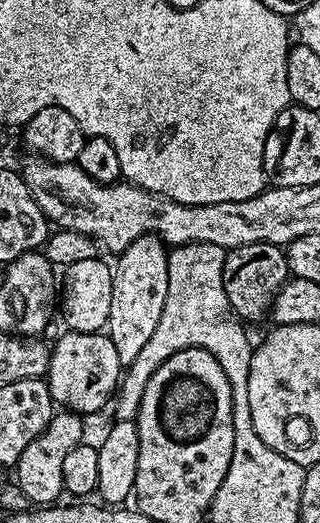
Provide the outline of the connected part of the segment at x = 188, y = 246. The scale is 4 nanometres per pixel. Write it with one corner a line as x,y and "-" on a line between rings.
183,243
175,246
167,257
168,293
160,321
152,332
152,337
145,342
136,359
124,367
122,378
118,381
118,390
112,399
113,418
133,420
138,414
140,397
144,395
144,385
148,377
172,357
174,351
183,351
195,346
196,339
190,332
190,323
194,331
213,345
224,341
224,336
232,329
232,323
226,320
230,311
230,302
222,288
222,270
226,260
226,251
216,245
207,243

